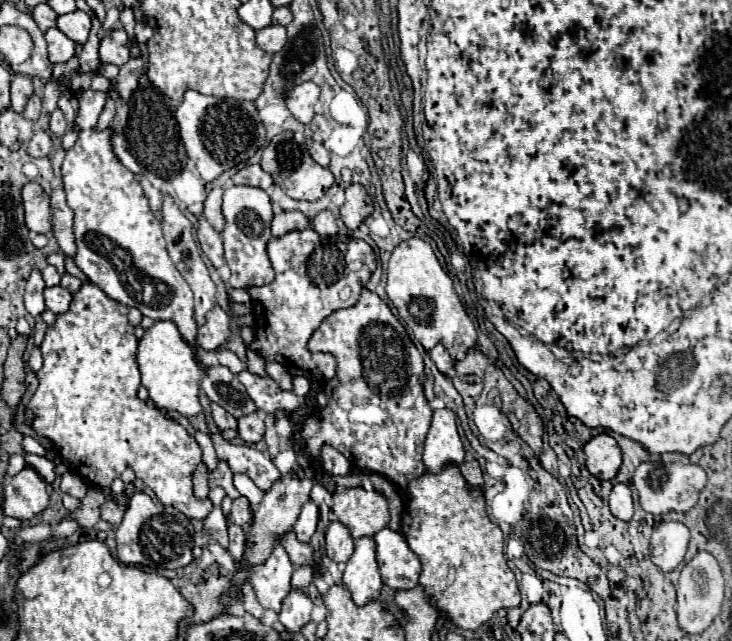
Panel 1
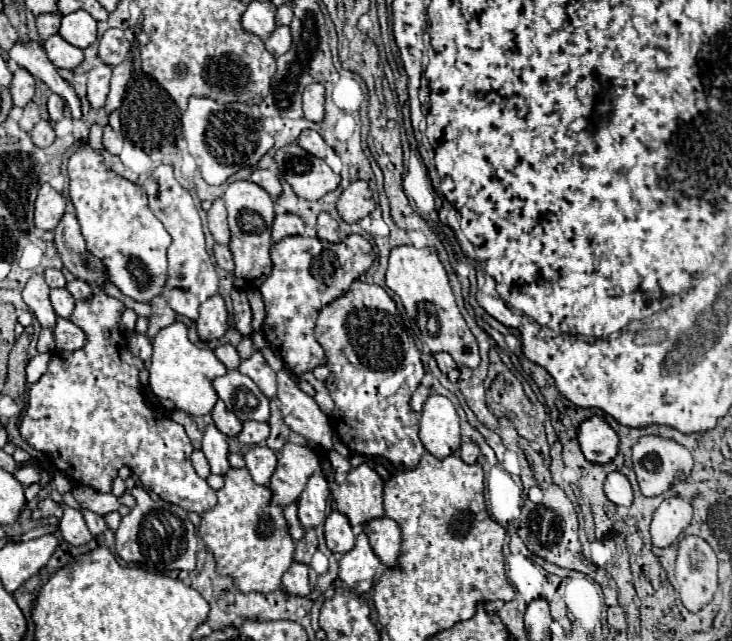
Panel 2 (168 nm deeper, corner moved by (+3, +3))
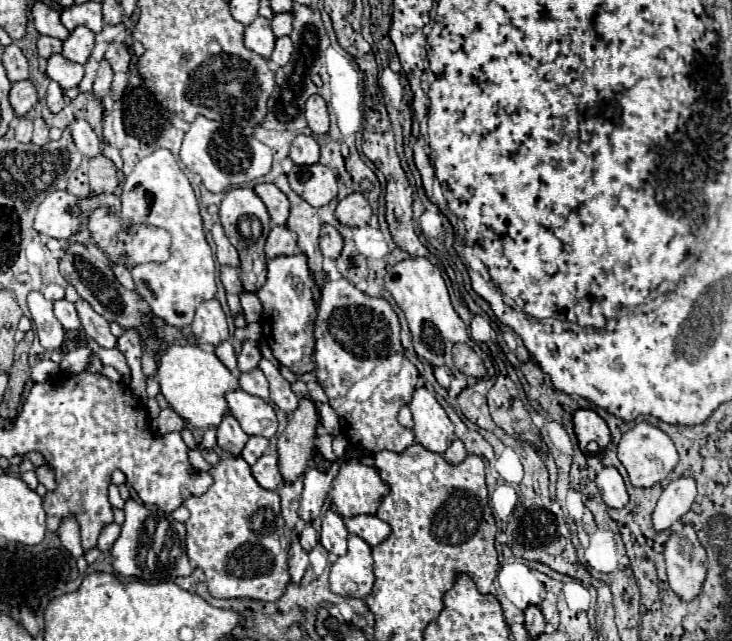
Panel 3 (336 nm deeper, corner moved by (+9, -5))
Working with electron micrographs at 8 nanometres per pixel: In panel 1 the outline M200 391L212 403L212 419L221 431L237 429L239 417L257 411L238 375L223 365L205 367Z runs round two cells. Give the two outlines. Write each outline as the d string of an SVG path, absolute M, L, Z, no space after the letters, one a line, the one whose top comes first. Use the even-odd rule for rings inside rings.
M223 365L205 367L200 391L205 392L211 403L219 404L236 419L257 411L238 375Z
M212 402L210 412L212 413L212 419L214 420L214 424L221 429L221 431L225 431L229 428L237 429L238 427L238 419L234 416L231 416L225 408L221 407L219 404Z

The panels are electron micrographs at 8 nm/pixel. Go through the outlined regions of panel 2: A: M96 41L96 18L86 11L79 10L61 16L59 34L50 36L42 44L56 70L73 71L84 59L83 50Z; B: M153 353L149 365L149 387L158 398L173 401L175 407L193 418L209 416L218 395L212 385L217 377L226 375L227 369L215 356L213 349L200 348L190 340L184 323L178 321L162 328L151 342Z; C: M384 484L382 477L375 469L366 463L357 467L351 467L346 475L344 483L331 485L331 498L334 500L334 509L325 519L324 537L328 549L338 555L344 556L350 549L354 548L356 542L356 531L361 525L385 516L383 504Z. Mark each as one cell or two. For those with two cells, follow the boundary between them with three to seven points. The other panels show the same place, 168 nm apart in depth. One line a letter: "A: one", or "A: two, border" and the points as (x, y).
A: two, border (59, 33), (67, 42), (82, 50)
B: one
C: two, border (334, 509), (341, 512), (355, 529)

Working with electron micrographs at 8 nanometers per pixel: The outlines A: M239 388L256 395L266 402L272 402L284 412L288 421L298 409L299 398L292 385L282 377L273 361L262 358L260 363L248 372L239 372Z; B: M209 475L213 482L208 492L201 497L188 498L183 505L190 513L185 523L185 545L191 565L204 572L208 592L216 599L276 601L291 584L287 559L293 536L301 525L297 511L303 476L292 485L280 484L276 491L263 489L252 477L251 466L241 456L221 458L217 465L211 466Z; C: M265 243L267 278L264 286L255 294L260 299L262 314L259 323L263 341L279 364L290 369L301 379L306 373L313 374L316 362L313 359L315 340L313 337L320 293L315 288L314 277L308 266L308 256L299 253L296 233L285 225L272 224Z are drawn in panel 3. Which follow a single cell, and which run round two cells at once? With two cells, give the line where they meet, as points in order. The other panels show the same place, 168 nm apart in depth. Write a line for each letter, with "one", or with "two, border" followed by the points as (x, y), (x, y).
A: two, border (258, 366), (268, 384), (269, 401)
B: two, border (276, 490), (280, 500), (281, 517), (285, 526), (294, 532)
C: two, border (298, 252), (282, 255), (267, 258)

